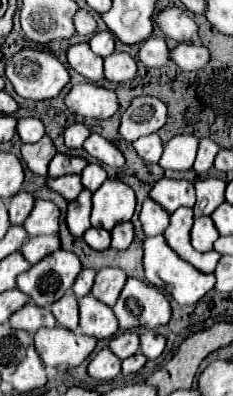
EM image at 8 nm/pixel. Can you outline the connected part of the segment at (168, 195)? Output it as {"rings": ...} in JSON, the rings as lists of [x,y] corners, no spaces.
{"rings":[[[162,178],[154,184],[154,188],[150,190],[150,198],[160,204],[166,212],[174,212],[180,206],[194,206],[194,184],[188,180],[170,180],[170,178]]]}

